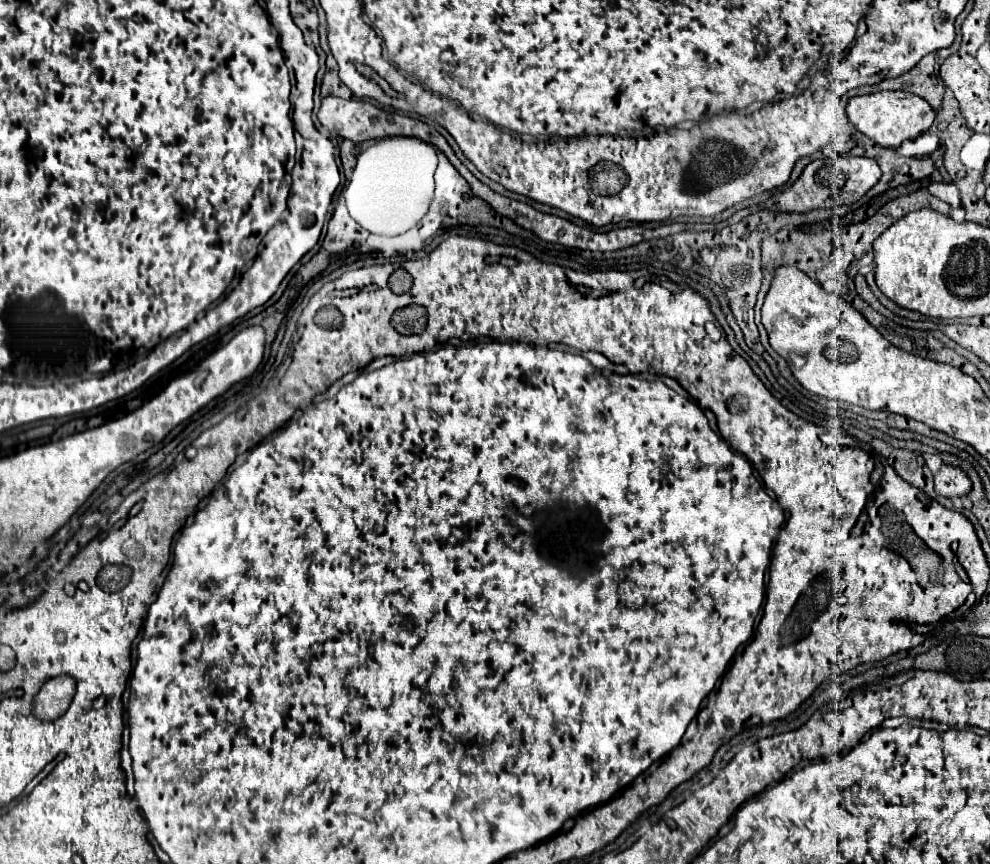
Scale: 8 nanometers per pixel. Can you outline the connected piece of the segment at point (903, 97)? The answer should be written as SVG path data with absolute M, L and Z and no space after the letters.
M901 90L853 96L847 104L847 116L859 132L863 132L873 142L885 148L899 148L905 140L915 140L919 134L927 132L935 122L935 112L923 98Z

